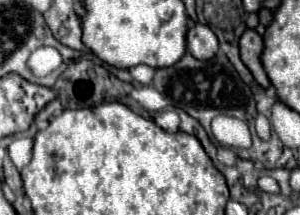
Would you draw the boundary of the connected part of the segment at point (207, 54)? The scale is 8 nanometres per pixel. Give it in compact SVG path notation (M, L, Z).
M197 24L187 32L187 50L199 60L211 60L219 50L219 40L209 26Z

